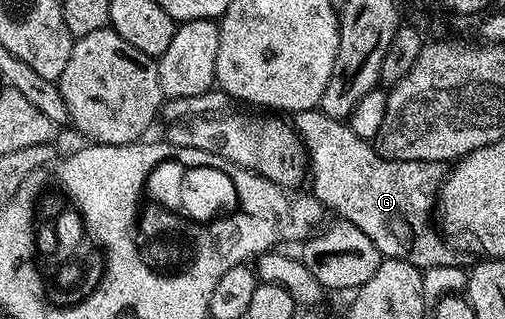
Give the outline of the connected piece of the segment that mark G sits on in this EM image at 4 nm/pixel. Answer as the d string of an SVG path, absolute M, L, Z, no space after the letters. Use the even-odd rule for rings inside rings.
M321 108L299 110L293 115L292 126L297 131L302 145L306 147L308 159L309 189L327 211L335 210L337 217L351 222L382 254L383 259L395 258L418 267L423 272L434 270L437 266L454 266L458 254L449 250L438 239L430 214L435 213L438 187L442 185L448 170L441 162L394 162L379 154L367 139L356 136L345 122L328 116Z

